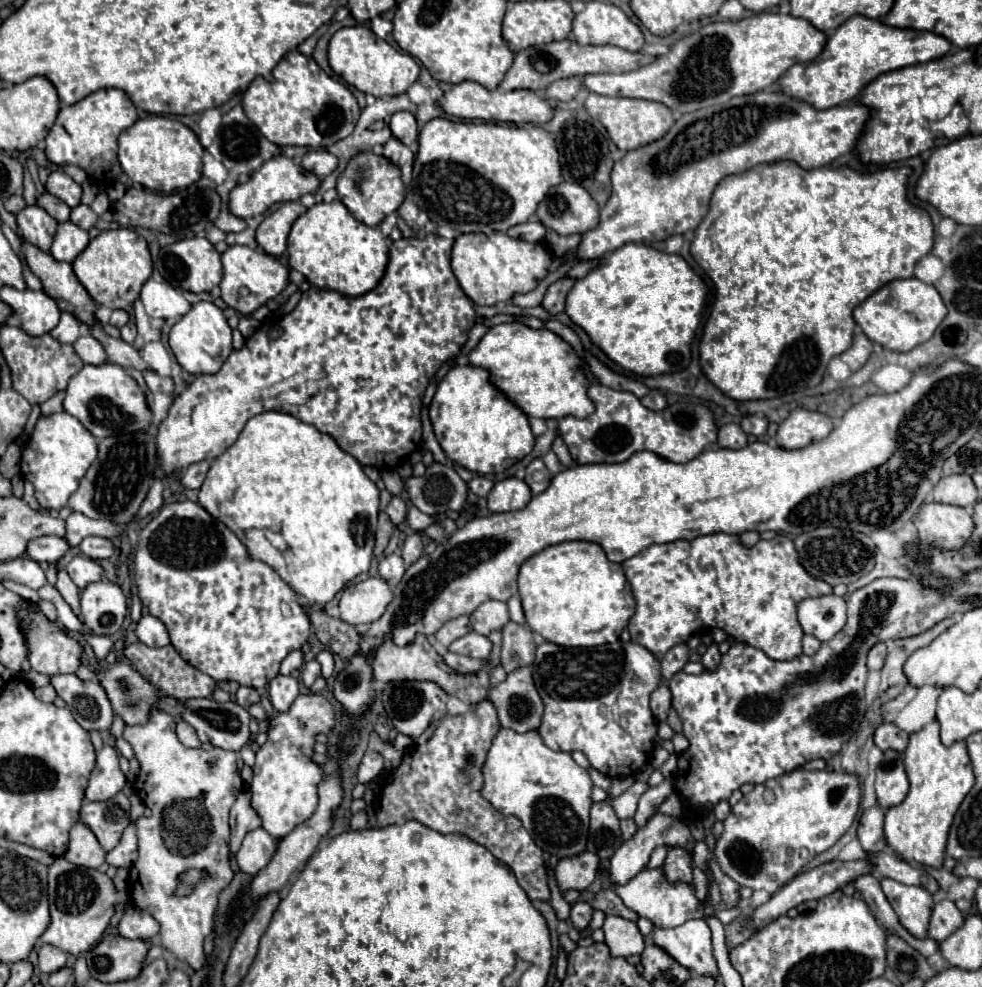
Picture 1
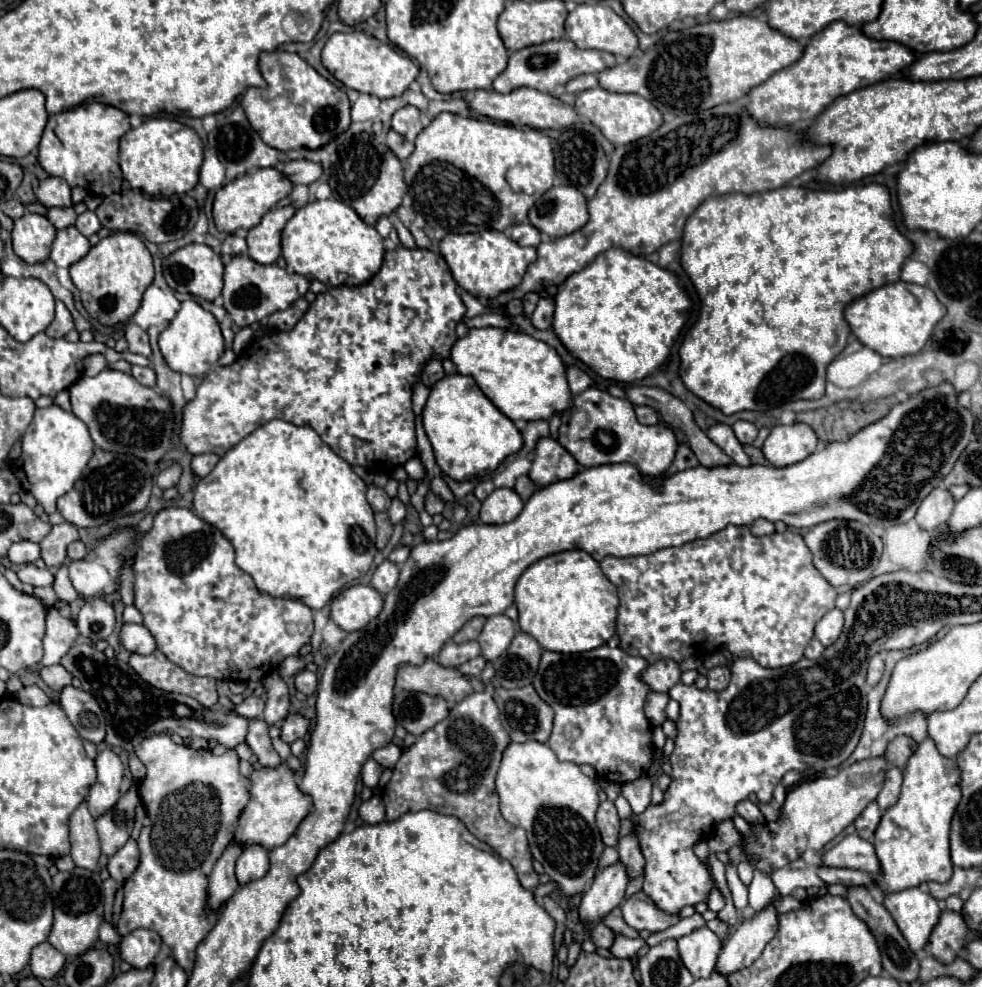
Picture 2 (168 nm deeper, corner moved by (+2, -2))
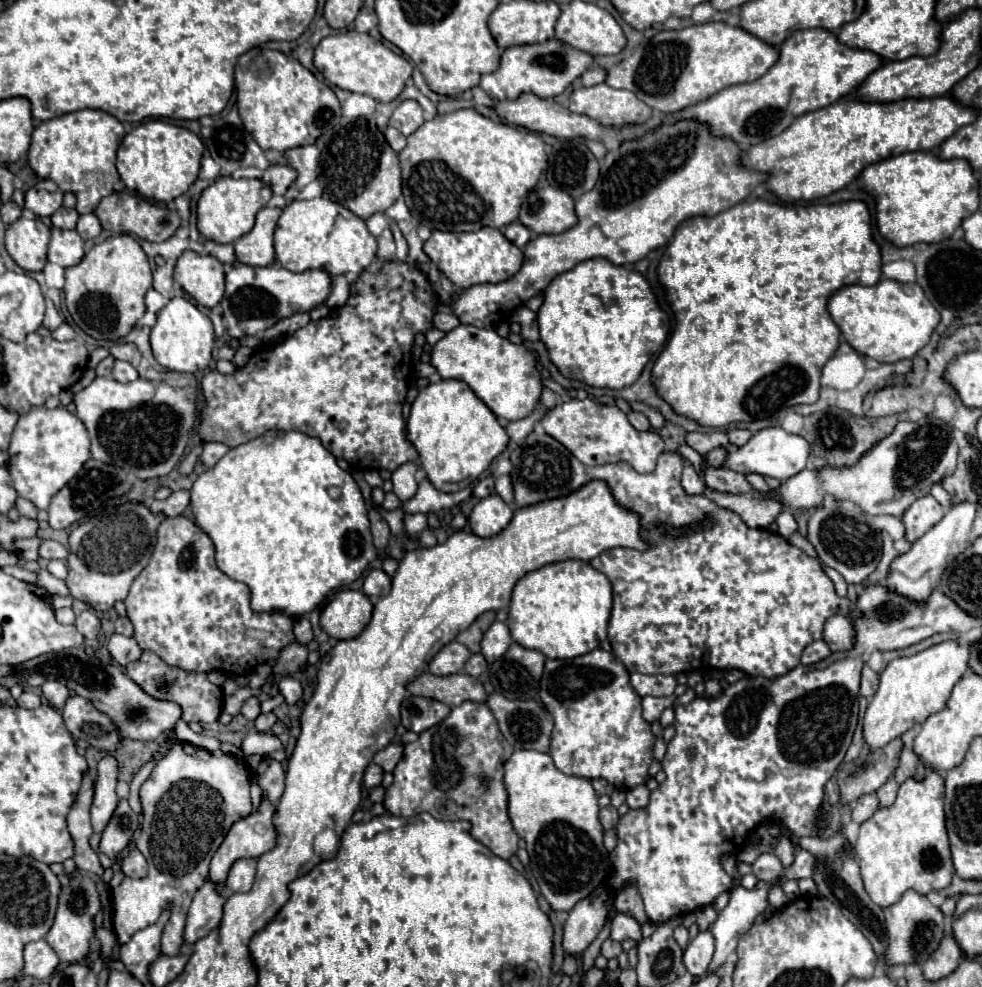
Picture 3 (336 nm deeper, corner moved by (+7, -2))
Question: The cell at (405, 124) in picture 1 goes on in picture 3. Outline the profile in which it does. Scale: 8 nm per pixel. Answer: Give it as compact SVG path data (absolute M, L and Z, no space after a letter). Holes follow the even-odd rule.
M404 100L390 116L390 126L398 128L404 136L412 134L422 124L424 124L424 116L416 100Z

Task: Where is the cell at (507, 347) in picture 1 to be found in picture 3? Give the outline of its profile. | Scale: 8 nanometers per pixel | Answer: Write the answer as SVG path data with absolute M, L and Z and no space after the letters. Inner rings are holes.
M464 324L456 326L432 346L430 364L444 380L454 378L466 382L472 388L472 392L500 420L508 422L522 420L536 408L540 400L542 382L540 372L536 370L536 354L526 350L524 346L500 338L494 330L488 328L476 328Z

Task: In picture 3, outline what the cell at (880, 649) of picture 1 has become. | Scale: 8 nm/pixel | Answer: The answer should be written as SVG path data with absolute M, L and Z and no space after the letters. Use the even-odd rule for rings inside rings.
M864 666L862 684L860 684L860 696L870 700L876 694L876 688L878 688L878 674L874 670L870 670L868 666Z

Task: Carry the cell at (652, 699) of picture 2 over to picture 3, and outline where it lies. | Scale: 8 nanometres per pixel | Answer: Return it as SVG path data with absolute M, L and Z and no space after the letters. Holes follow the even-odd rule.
M644 696L642 698L642 716L646 722L654 722L660 718L662 710L668 706L668 698L654 698L654 696Z

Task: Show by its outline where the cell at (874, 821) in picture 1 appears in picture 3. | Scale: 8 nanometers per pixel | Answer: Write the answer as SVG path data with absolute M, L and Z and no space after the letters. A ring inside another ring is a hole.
M876 792L864 794L864 796L860 796L860 798L852 804L852 820L858 822L858 824L862 824L862 822L866 822L876 810L878 810L878 796L876 796Z

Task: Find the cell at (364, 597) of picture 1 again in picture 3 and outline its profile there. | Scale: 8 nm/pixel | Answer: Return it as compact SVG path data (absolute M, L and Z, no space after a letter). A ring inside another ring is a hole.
M340 590L324 606L320 616L322 630L334 640L356 638L372 616L372 602L356 590Z

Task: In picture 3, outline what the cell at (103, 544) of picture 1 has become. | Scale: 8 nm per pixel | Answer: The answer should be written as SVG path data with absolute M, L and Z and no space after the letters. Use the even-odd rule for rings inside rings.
M44 540L44 544L40 544L40 558L44 558L44 560L52 560L52 558L66 560L68 558L68 550L60 542Z

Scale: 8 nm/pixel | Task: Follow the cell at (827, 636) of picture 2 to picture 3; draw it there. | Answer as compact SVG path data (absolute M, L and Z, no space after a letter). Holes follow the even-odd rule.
M832 616L824 624L824 640L832 652L852 650L856 642L856 630L846 616Z

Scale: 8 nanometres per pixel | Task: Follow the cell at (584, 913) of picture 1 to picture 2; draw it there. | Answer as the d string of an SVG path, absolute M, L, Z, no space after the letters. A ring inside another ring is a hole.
M601 922L591 926L591 934L589 936L591 936L591 942L595 946L601 946L601 948L609 948L611 942L613 942L613 932L605 924L601 924Z

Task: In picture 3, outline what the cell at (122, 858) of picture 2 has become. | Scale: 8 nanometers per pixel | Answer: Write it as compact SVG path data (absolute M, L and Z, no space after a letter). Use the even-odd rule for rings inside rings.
M132 848L126 858L122 862L114 862L112 864L114 870L122 870L126 876L130 878L144 878L148 874L148 864L146 864L146 858L142 856L140 850Z

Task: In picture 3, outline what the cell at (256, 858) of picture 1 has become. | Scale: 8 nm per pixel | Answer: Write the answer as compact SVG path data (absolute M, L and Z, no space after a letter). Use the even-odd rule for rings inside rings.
M240 858L228 874L228 888L232 892L248 892L254 884L256 876L256 860L254 858Z

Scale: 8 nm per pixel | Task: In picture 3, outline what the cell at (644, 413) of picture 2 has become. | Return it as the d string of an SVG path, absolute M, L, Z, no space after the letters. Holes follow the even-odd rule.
M630 412L628 414L628 420L630 420L630 424L636 428L636 430L650 430L650 422L648 422L648 418L644 416L644 414L640 414L640 412Z

